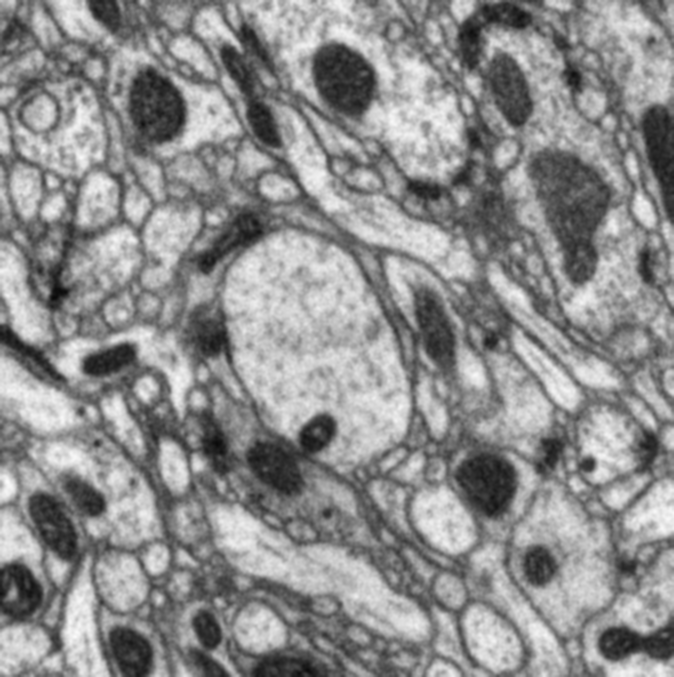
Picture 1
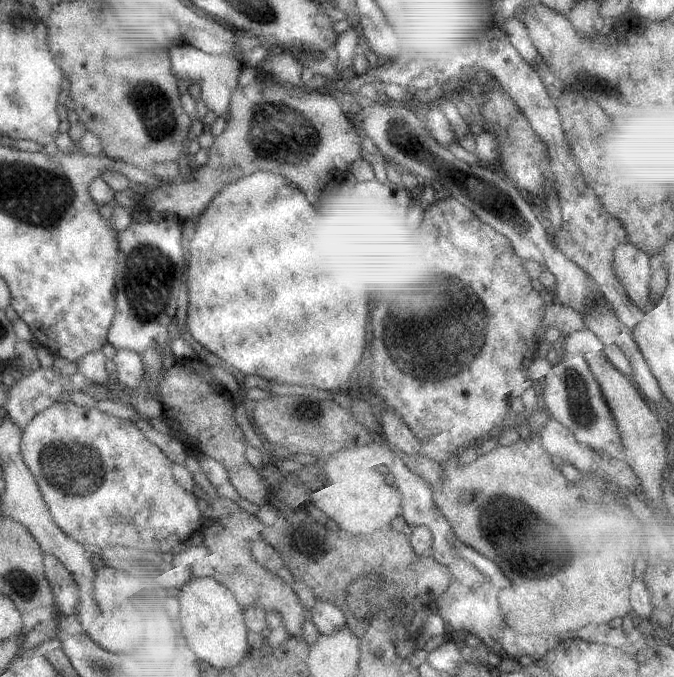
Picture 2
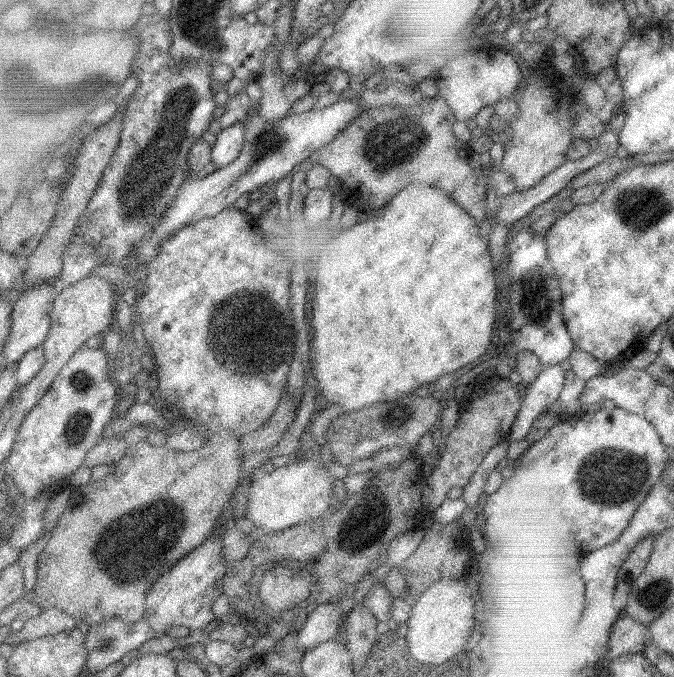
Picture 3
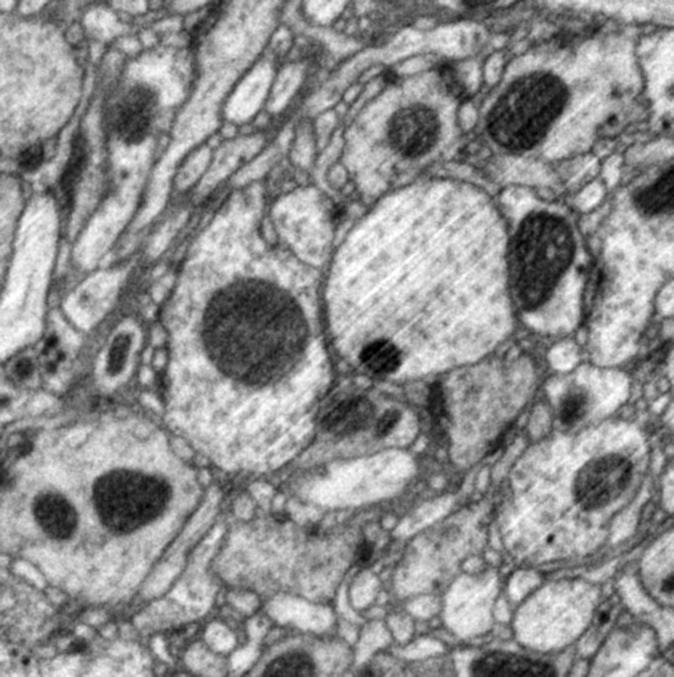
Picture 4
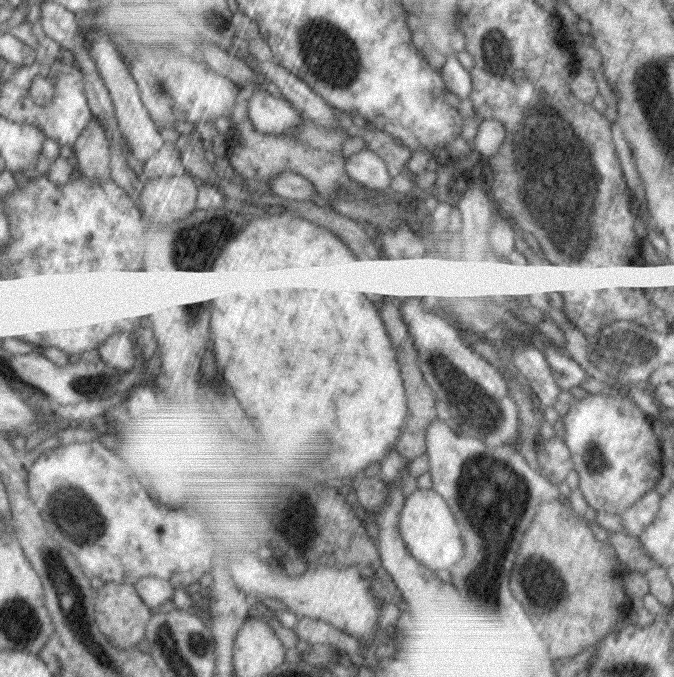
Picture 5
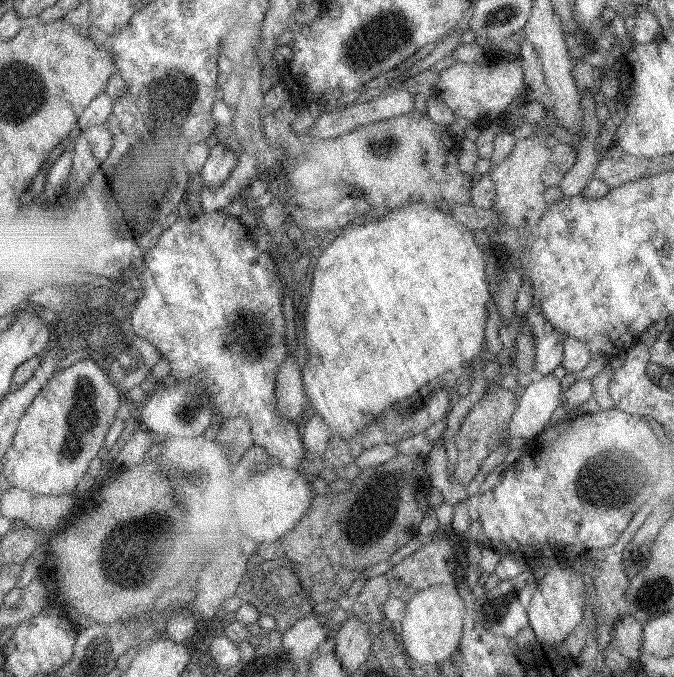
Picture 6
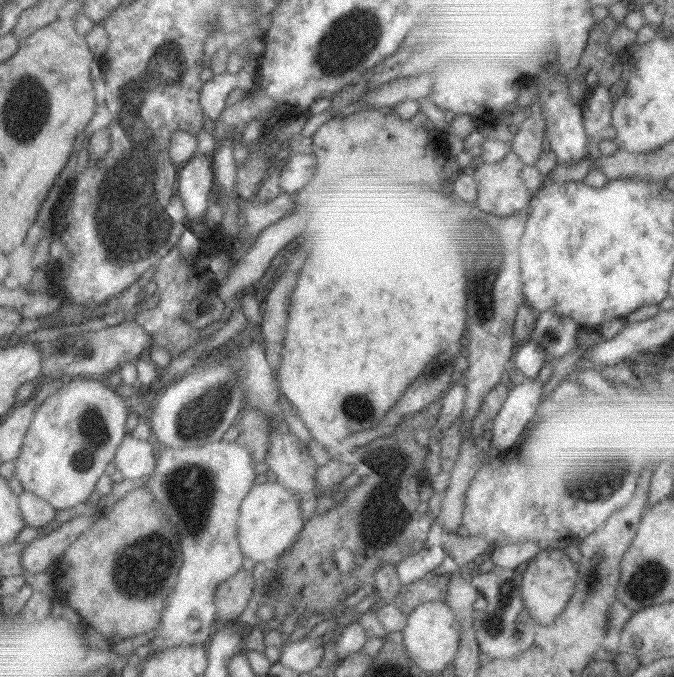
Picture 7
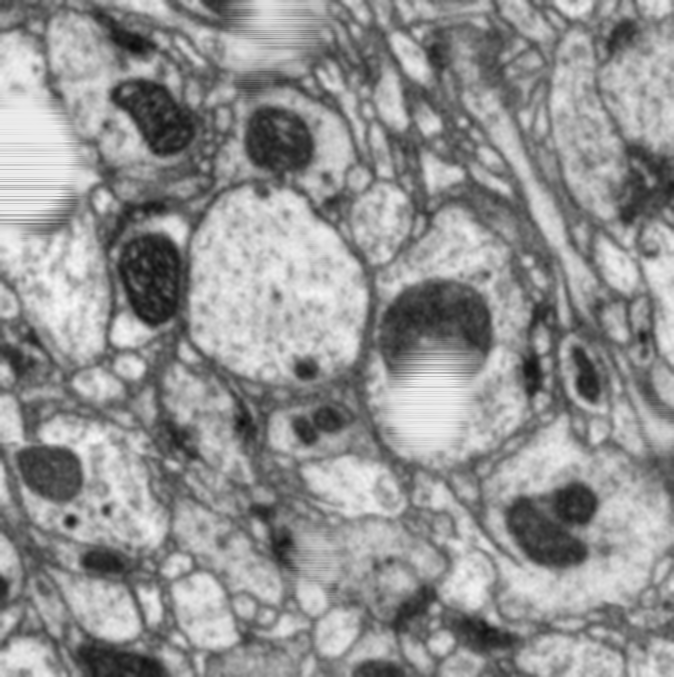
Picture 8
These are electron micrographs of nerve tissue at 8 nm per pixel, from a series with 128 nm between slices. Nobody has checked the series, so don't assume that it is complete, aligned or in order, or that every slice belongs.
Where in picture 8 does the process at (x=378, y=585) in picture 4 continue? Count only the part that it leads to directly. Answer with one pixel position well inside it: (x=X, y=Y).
(x=310, y=597)

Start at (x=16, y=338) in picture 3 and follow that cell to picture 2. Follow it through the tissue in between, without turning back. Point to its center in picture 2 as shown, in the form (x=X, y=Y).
(x=630, y=266)

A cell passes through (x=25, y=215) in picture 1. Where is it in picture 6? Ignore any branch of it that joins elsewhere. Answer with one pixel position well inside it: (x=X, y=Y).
(x=663, y=119)

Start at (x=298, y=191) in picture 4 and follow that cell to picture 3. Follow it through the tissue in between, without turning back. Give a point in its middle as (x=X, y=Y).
(x=320, y=203)

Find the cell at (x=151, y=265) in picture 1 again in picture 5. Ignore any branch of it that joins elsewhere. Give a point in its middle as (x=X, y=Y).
(x=162, y=201)

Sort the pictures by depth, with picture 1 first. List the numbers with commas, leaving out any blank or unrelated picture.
1, 5, 7, 6, 3, 2, 8, 4

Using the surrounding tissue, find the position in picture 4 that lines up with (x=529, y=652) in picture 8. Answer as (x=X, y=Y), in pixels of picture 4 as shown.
(x=131, y=655)

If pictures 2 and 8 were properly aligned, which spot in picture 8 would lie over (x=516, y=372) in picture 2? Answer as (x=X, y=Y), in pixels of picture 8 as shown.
(x=519, y=381)

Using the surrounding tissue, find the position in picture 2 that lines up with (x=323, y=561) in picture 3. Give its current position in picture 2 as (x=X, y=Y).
(x=340, y=567)

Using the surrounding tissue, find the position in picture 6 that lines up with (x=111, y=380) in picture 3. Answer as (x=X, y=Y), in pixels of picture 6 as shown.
(x=111, y=380)

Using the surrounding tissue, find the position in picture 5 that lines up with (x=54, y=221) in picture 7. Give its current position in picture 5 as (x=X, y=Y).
(x=627, y=194)

